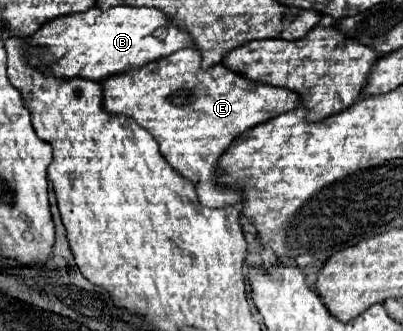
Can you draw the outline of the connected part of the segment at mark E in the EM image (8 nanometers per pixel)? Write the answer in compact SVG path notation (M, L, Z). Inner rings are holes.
M191 47L175 51L173 55L167 55L163 59L151 61L139 69L131 69L125 73L117 73L115 77L107 77L105 81L101 81L101 89L103 89L103 109L111 115L127 115L135 123L139 123L139 127L147 129L153 135L153 139L159 143L165 161L181 177L193 183L197 199L205 207L237 205L241 201L239 191L225 189L225 187L221 189L221 185L217 185L217 159L227 149L227 145L231 145L233 139L237 139L241 133L255 127L257 123L265 123L299 105L299 97L293 91L249 81L243 75L233 73L221 63L203 69L199 51Z

